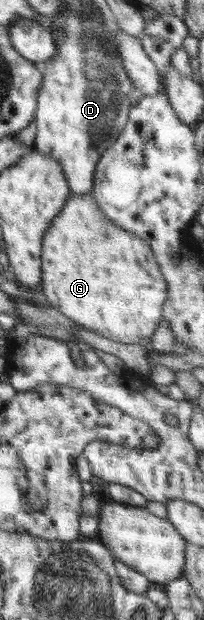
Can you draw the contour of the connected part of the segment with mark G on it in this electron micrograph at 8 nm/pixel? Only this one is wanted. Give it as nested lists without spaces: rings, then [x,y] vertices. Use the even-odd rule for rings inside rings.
[[[71,193],[47,227],[39,287],[50,307],[83,328],[124,344],[152,339],[168,298],[168,287],[151,247],[113,223],[90,193]]]

